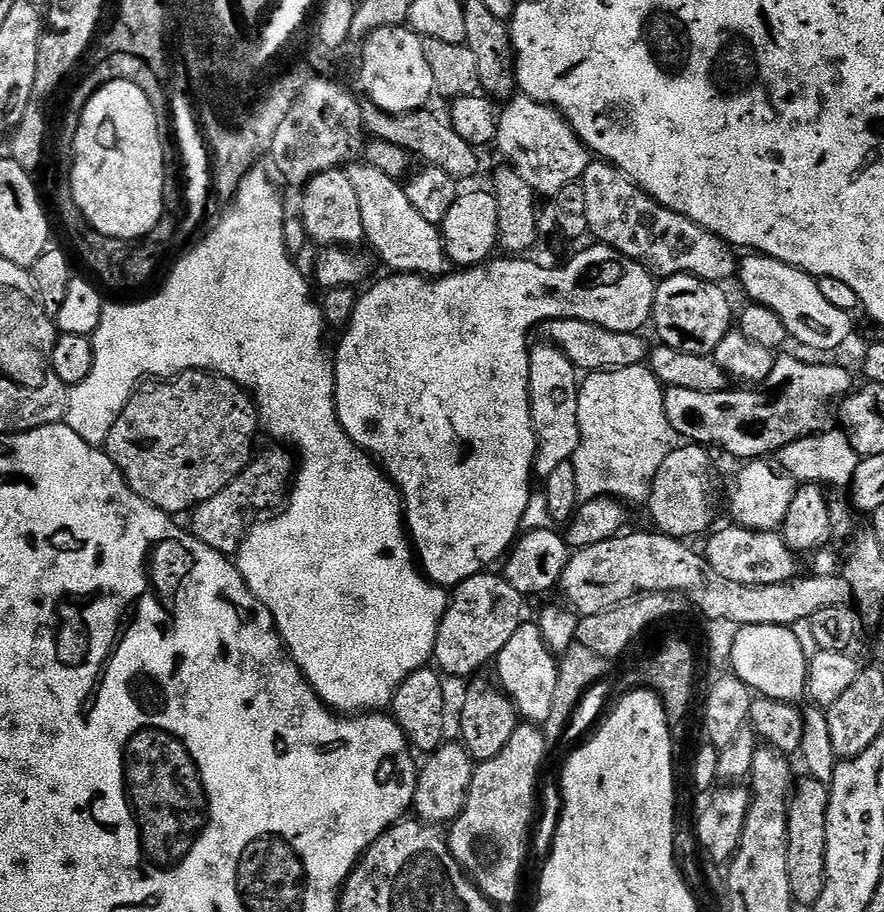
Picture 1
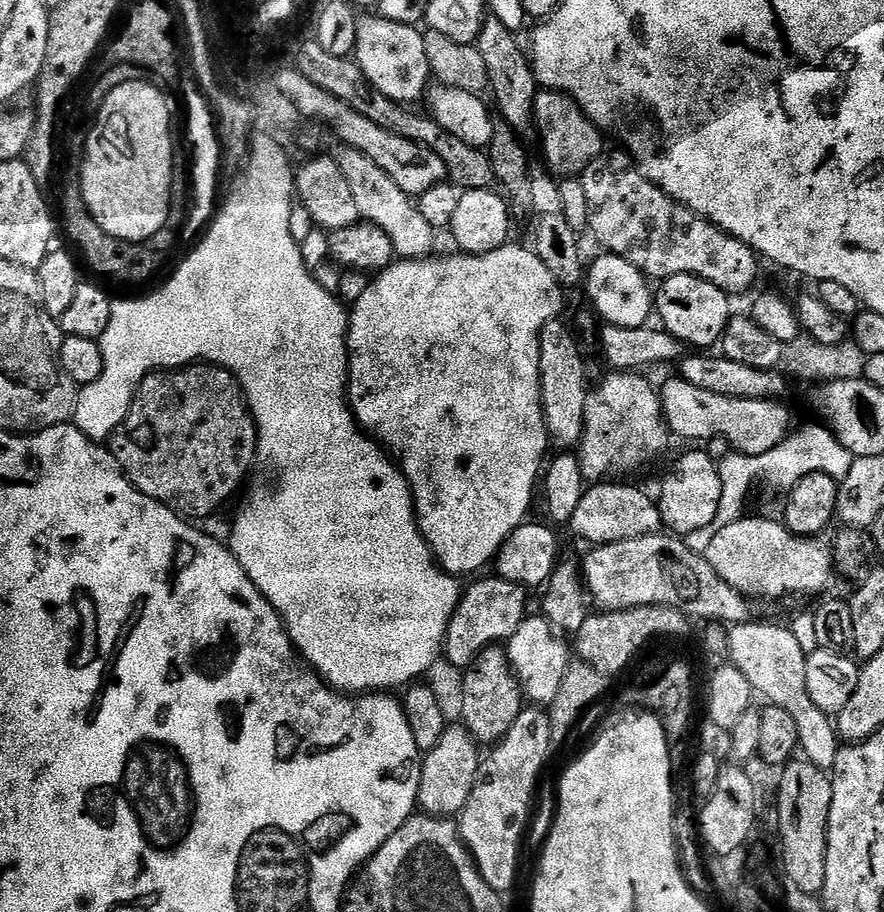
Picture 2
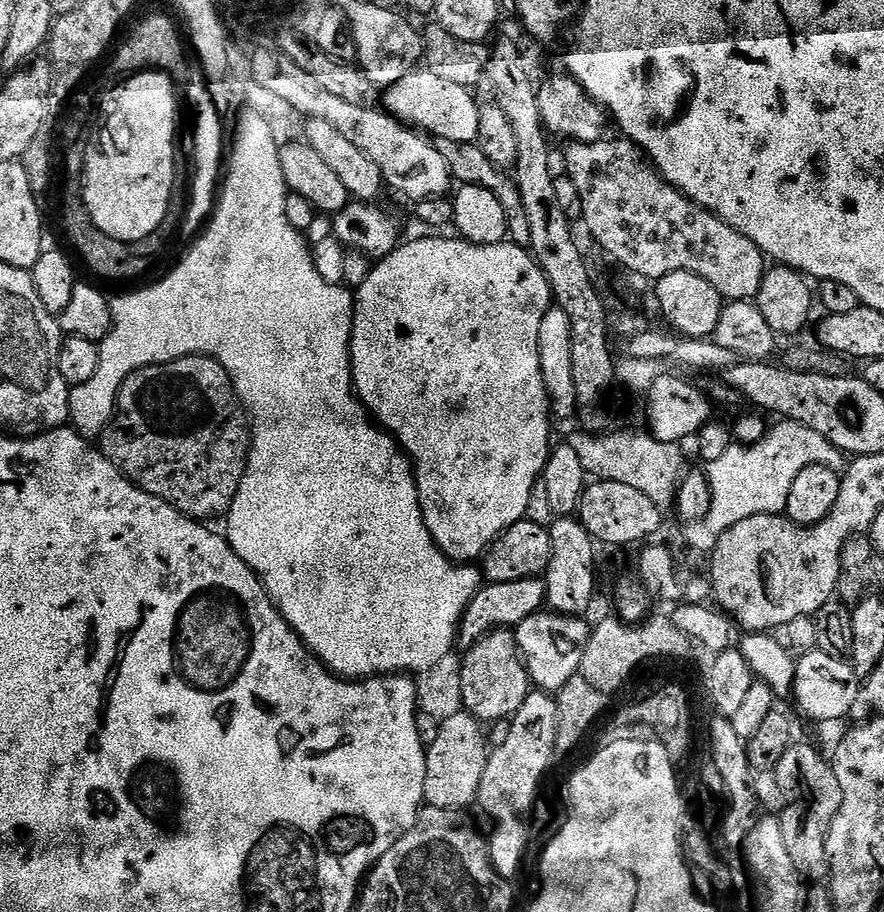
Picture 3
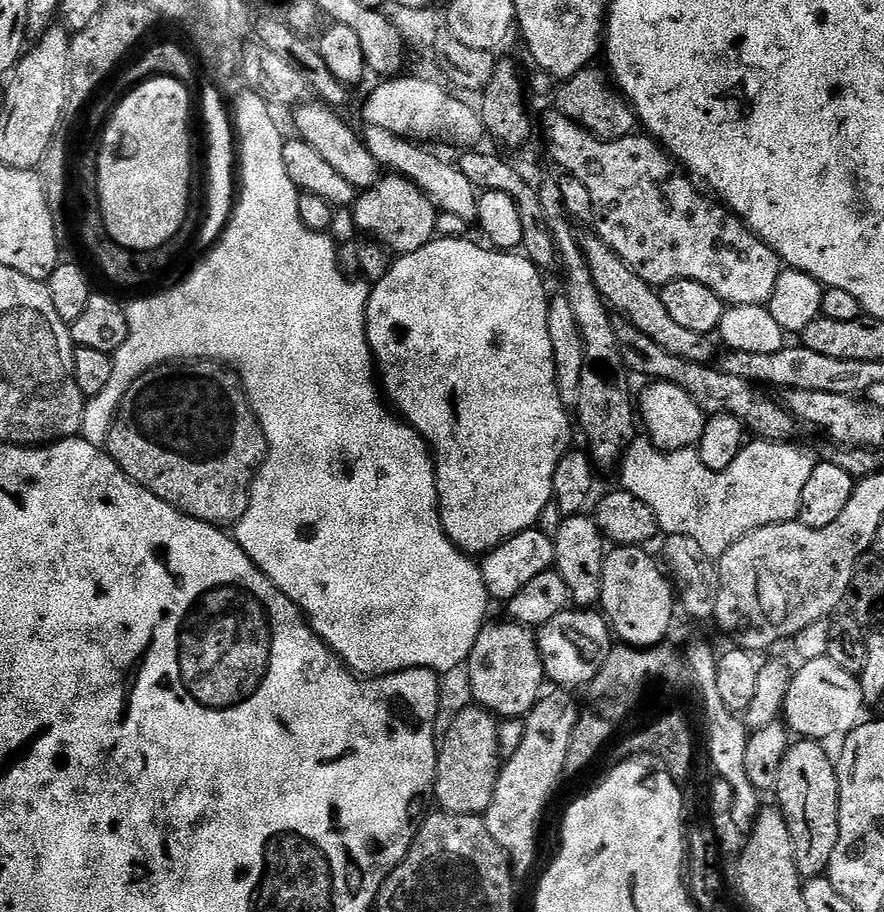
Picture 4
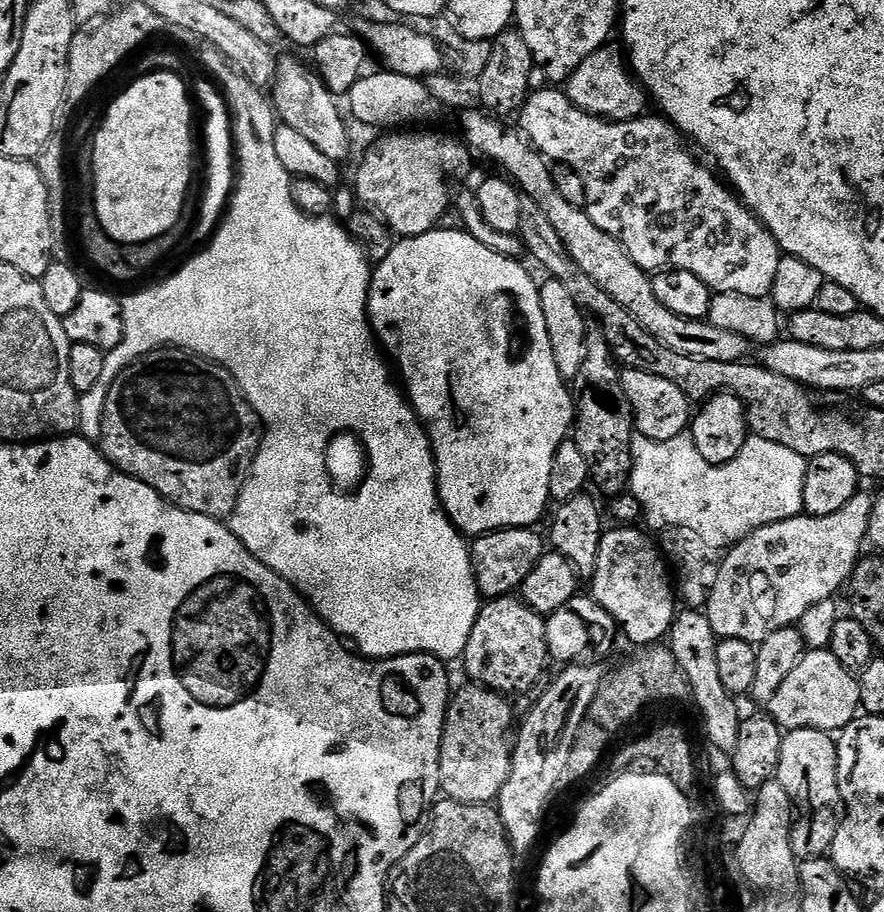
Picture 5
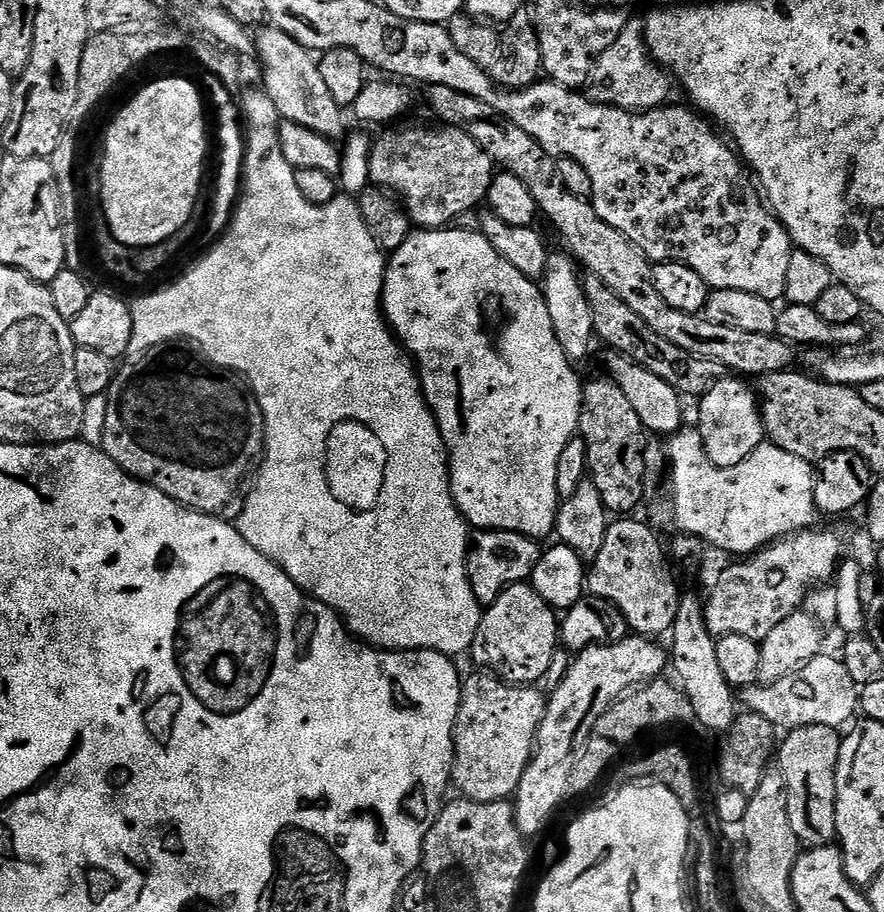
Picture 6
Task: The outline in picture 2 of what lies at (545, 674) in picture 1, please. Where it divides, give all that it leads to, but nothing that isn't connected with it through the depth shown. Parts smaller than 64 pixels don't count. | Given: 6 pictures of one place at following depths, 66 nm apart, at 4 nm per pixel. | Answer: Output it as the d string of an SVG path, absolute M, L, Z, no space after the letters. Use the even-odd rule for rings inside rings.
M529 615L506 641L508 660L520 682L520 690L533 705L550 706L562 686L562 678L570 663L570 644L543 615Z

